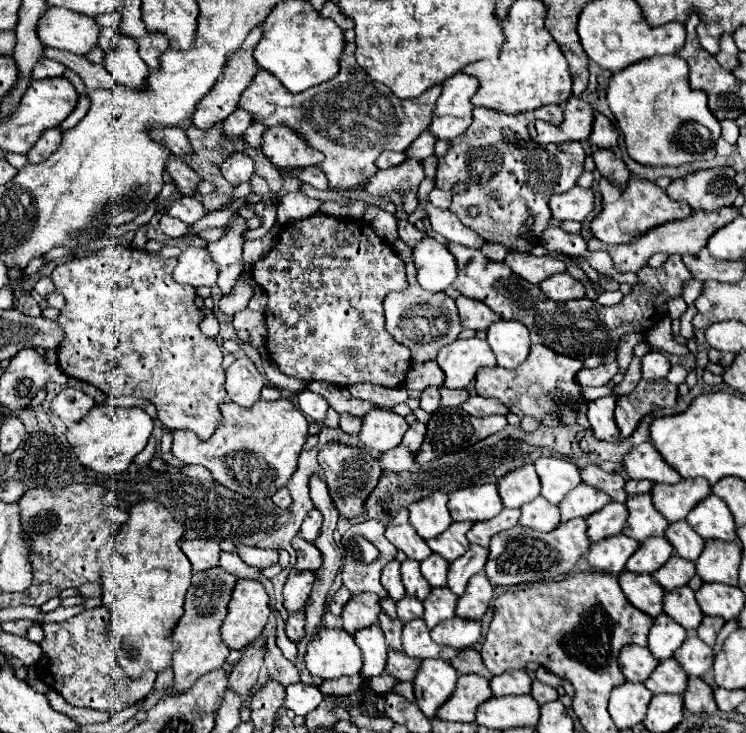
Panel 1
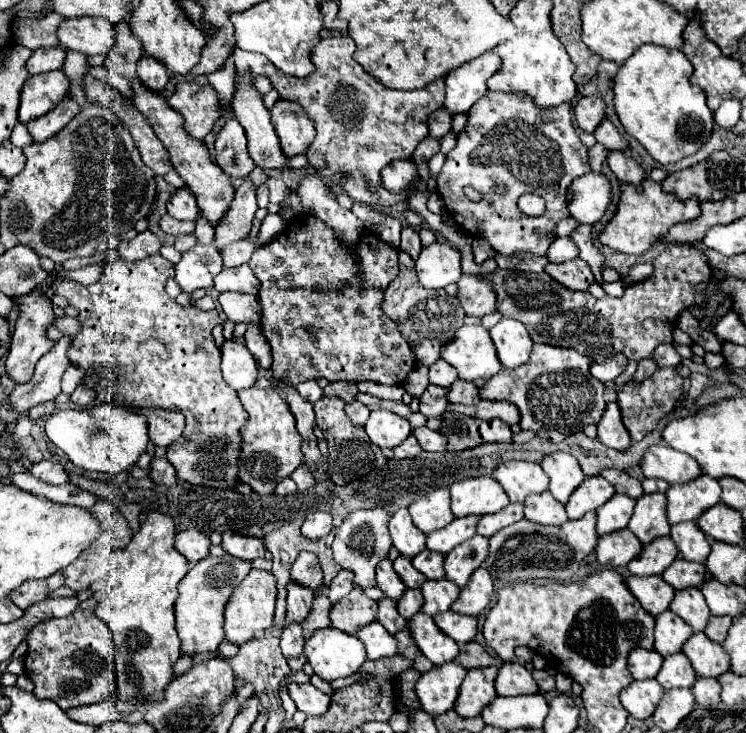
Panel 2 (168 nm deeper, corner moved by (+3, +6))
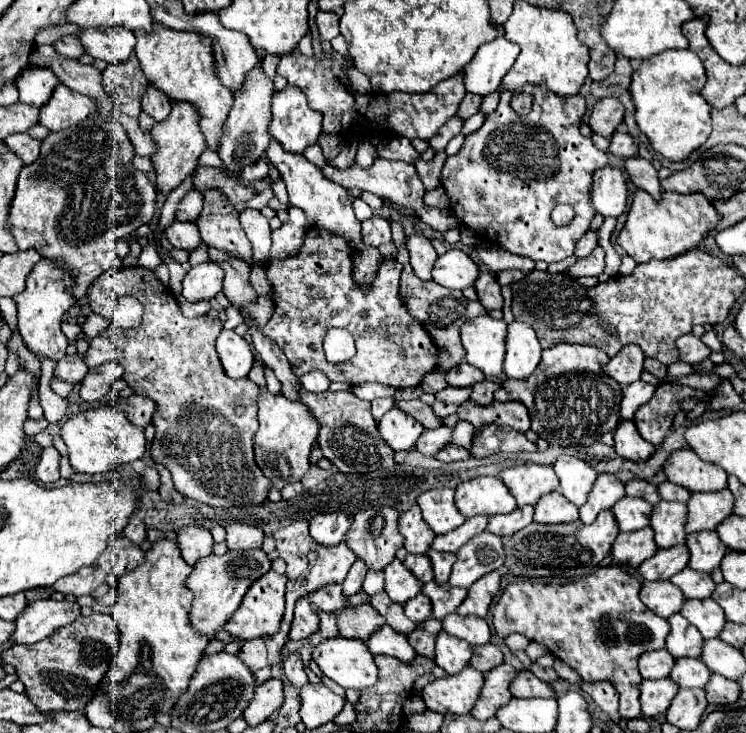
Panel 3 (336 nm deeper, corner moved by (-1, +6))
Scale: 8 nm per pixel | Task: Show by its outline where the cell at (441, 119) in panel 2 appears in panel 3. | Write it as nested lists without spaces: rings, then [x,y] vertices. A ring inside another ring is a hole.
[[[465,94],[465,98],[463,98],[463,102],[461,102],[461,108],[459,108],[459,116],[461,118],[471,118],[473,114],[477,114],[479,112],[479,106],[481,106],[481,100],[483,100],[483,96],[475,96],[475,94]]]

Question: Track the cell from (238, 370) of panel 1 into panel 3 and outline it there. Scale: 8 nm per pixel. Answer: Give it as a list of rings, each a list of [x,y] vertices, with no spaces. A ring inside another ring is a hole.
[[[223,330],[217,338],[217,354],[229,378],[247,378],[253,366],[253,352],[243,336],[235,330]]]

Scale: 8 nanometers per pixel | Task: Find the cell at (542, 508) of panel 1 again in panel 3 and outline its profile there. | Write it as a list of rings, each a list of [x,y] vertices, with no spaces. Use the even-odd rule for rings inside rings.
[[[561,492],[545,494],[535,506],[535,522],[555,524],[575,520],[579,520],[579,508],[573,502],[569,502]]]

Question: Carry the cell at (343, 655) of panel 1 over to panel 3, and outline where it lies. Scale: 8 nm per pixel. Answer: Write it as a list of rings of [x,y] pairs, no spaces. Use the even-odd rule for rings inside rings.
[[[343,636],[327,638],[313,648],[319,670],[341,688],[365,690],[377,682],[377,666],[367,644]]]

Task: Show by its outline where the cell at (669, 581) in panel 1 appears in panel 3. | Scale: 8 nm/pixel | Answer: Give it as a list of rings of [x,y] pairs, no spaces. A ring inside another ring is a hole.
[[[685,568],[685,572],[677,572],[677,576],[673,576],[671,580],[677,588],[681,588],[681,592],[687,598],[711,598],[713,590],[715,590],[715,582],[711,580],[709,574],[703,572],[693,572],[691,568]]]

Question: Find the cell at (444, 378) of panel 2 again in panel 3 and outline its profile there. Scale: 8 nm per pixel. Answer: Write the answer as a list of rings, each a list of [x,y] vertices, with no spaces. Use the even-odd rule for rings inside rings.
[[[461,364],[447,374],[447,380],[451,386],[473,386],[479,380],[485,380],[485,374],[471,364]]]

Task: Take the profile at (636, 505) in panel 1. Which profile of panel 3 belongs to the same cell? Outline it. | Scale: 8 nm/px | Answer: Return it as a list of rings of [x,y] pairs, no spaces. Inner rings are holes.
[[[661,500],[653,508],[651,528],[655,530],[655,542],[659,548],[671,548],[677,544],[685,544],[687,506],[681,502],[665,502]]]

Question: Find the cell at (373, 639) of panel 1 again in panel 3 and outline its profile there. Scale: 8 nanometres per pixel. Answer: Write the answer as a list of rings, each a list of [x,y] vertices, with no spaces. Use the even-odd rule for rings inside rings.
[[[387,624],[367,640],[367,646],[369,646],[371,654],[393,656],[393,658],[397,658],[401,662],[411,662],[417,656],[417,652],[407,642],[407,636],[401,634],[401,632],[395,632]]]

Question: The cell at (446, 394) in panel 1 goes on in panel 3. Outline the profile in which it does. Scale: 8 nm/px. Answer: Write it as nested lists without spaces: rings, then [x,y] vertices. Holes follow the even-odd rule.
[[[483,380],[479,384],[473,384],[471,400],[475,400],[477,404],[491,404],[493,402],[493,394],[499,388],[501,388],[501,382],[493,382],[493,380]]]

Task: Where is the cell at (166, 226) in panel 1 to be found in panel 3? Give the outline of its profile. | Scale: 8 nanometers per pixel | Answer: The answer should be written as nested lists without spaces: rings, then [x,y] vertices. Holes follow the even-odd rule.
[[[175,220],[169,228],[165,228],[165,236],[173,248],[181,248],[193,252],[201,244],[201,236],[197,232],[197,224]]]

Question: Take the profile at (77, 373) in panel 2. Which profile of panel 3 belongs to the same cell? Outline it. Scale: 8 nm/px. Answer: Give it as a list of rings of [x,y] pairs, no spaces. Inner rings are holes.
[[[51,378],[51,390],[63,398],[67,398],[73,390],[73,384],[65,382],[65,380],[59,380],[59,378]]]

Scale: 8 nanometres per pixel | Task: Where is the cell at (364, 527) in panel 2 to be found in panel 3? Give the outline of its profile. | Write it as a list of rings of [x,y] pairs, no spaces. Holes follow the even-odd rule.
[[[391,506],[359,510],[353,516],[353,528],[349,530],[349,536],[345,536],[345,544],[357,554],[357,558],[365,560],[365,564],[371,570],[383,570],[395,558],[395,552],[405,542],[403,534],[397,528],[397,520],[399,520],[399,512]]]

